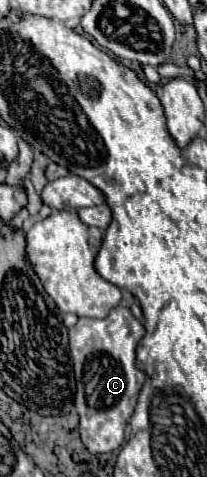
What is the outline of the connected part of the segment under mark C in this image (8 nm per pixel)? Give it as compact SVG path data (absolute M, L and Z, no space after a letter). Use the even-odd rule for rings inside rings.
M117 305L105 319L79 317L69 329L69 349L77 381L75 409L79 415L79 435L89 453L109 453L125 441L125 429L145 383L145 371L137 369L135 353L143 335L143 323L123 305Z

